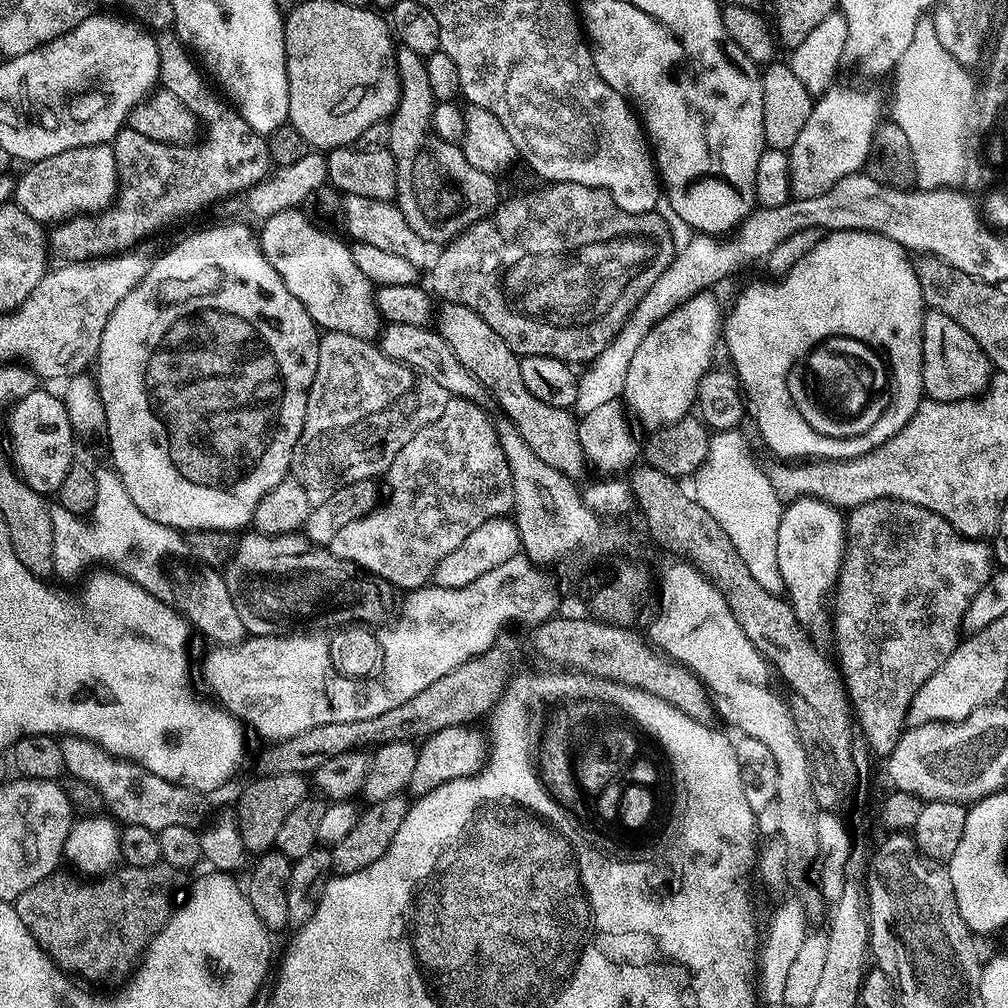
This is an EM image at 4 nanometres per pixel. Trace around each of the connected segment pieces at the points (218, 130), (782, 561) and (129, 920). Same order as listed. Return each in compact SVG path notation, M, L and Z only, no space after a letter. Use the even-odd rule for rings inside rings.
M161 31L156 45L160 59L159 83L163 91L174 94L204 128L208 127L208 141L201 148L173 147L143 137L132 127L121 128L115 140L111 141L118 181L118 195L111 210L93 218L74 218L51 231L51 247L55 251L57 248L65 261L94 260L129 251L139 245L136 244L139 240L164 227L170 220L196 212L222 196L243 193L270 172L267 139L259 136L231 103L208 89L205 73L190 57L175 31Z
M801 495L799 499L780 514L778 570L796 620L806 633L814 634L830 628L830 597L836 591L846 553L846 516L817 496Z
M163 862L141 868L120 866L95 882L84 882L88 884L79 884L68 876L60 875L53 874L30 886L30 890L26 890L26 894L14 902L18 918L22 918L26 930L30 930L32 937L40 943L40 949L56 968L69 977L81 976L92 984L100 984L103 980L124 976L128 971L131 973L140 964L152 939L168 925L168 920L172 917L172 895L176 892L177 869Z

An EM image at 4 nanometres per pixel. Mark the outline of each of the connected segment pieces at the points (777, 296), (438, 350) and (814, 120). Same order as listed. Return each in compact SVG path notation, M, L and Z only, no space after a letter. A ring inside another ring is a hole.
M842 230L825 234L822 242L810 250L810 254L803 256L777 280L780 280L777 284L772 280L764 280L760 288L756 284L746 285L744 292L738 293L732 304L732 317L729 320L727 317L722 324L722 344L728 347L728 356L732 359L730 368L740 382L747 415L748 412L752 415L765 446L784 460L837 462L865 456L870 444L858 436L831 440L820 432L812 432L808 440L804 440L804 420L796 416L796 404L788 389L788 371L795 366L799 356L800 359L807 357L817 344L829 338L845 336L868 345L880 353L888 369L892 401L880 416L882 421L891 423L885 435L889 437L898 434L906 422L914 418L914 410L918 410L921 400L925 399L922 382L922 326L926 305L922 298L922 286L918 286L913 261L903 246L882 234Z
M401 324L383 325L378 337L378 345L392 360L397 360L400 364L409 364L416 372L421 372L425 381L442 386L453 397L465 400L475 400L477 402L485 399L484 387L458 362L458 358L441 338L439 332L428 326L402 326Z
M843 82L829 88L813 103L810 118L806 118L806 126L802 126L798 142L794 142L790 150L792 193L795 199L826 194L826 190L842 182L842 178L857 175L868 163L872 139L881 123L878 93L863 92Z

